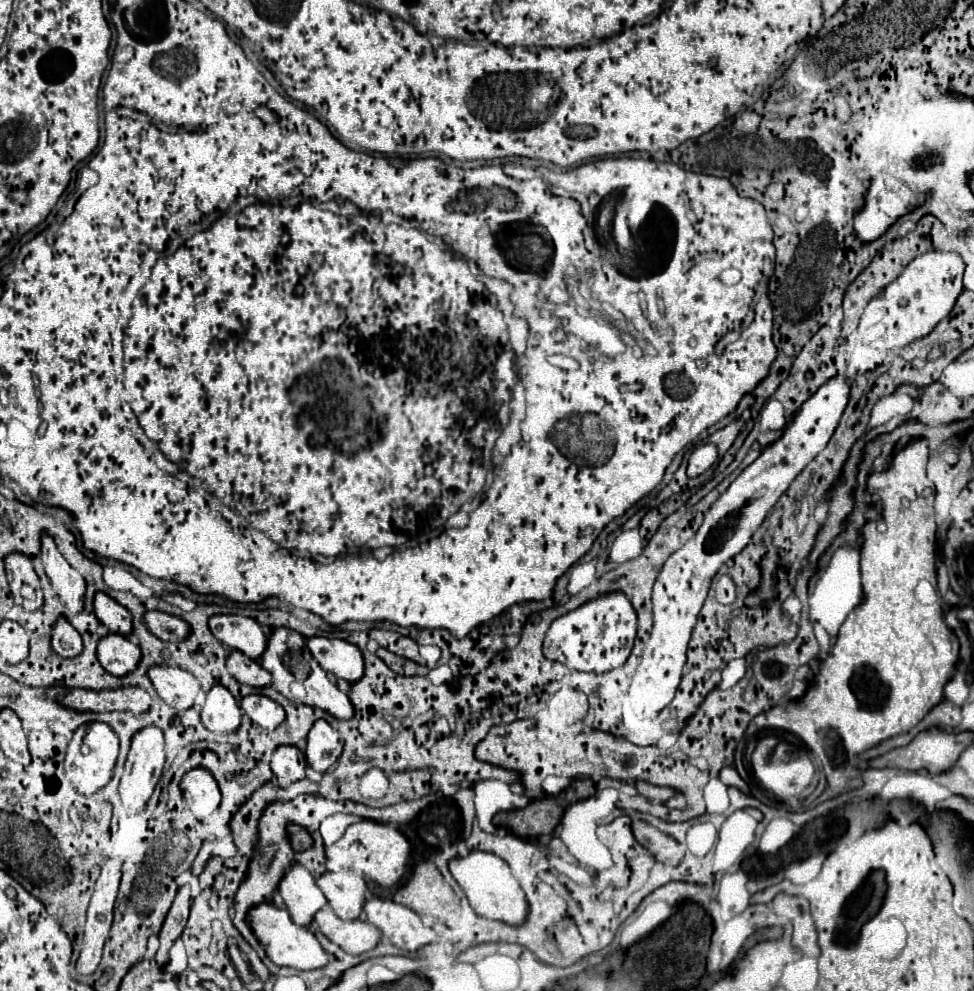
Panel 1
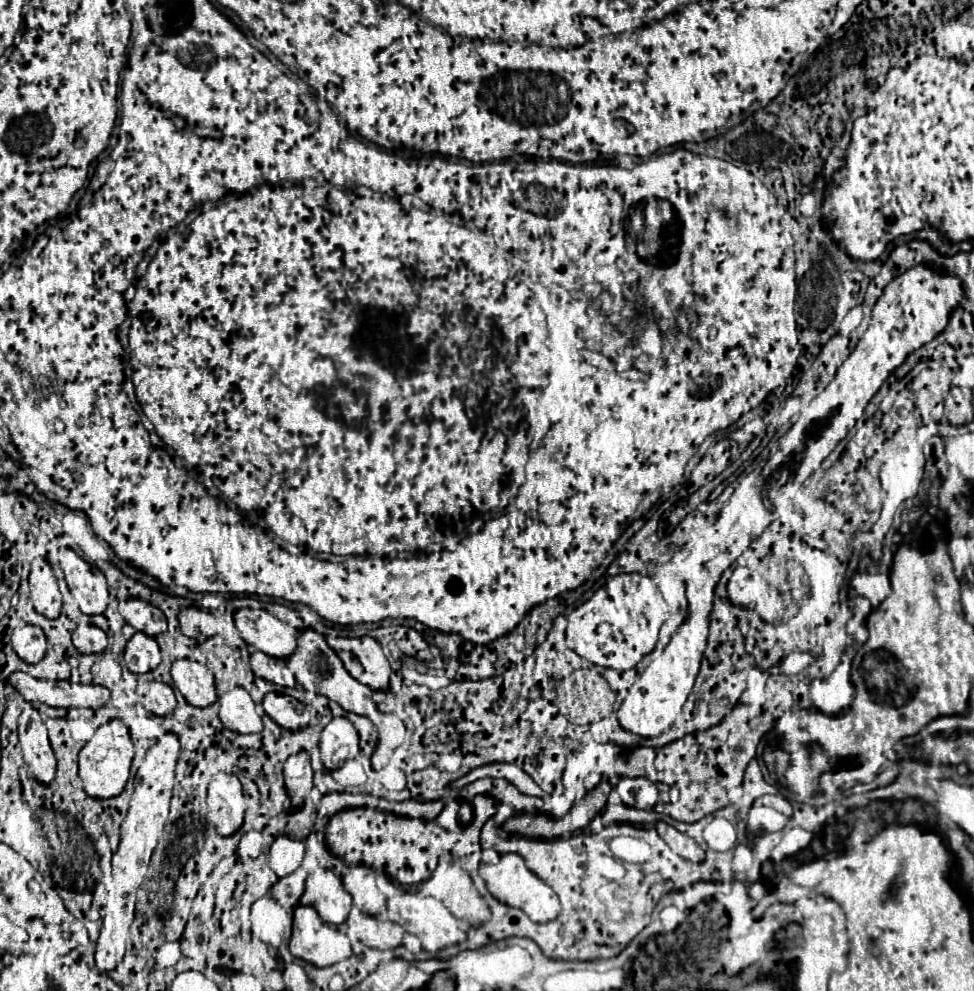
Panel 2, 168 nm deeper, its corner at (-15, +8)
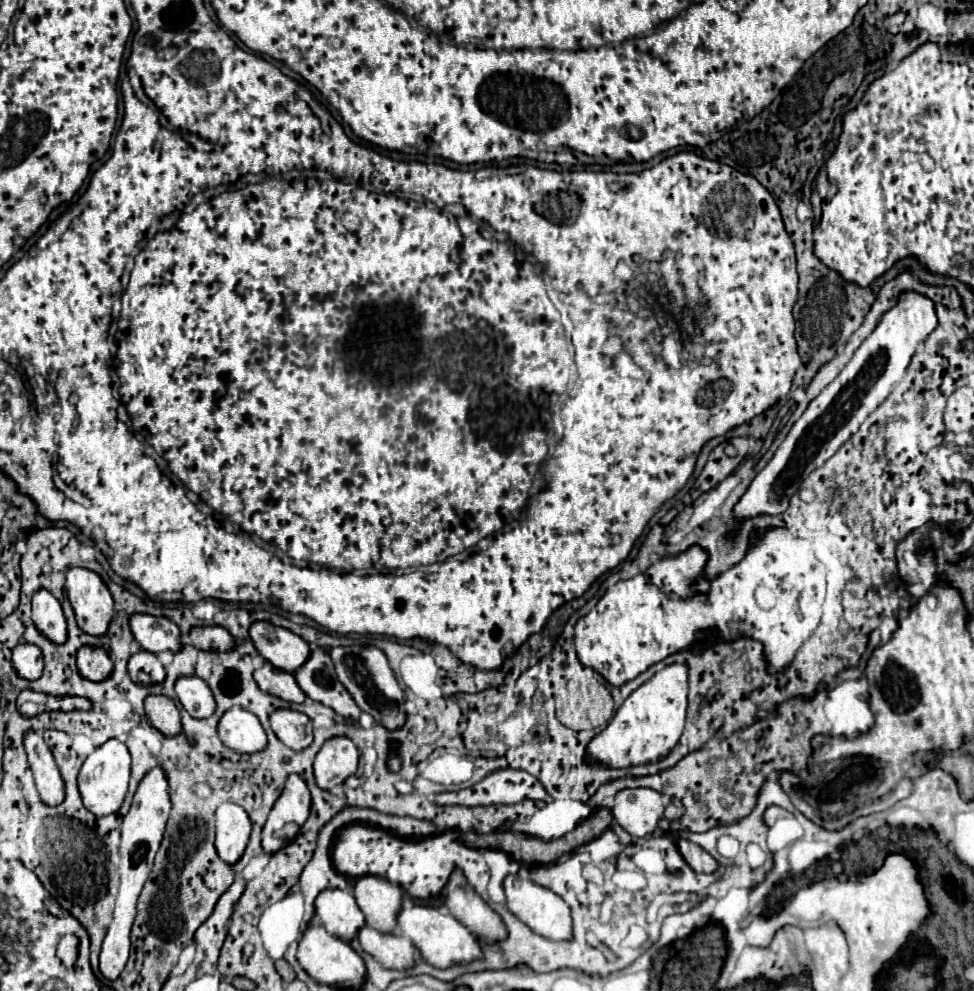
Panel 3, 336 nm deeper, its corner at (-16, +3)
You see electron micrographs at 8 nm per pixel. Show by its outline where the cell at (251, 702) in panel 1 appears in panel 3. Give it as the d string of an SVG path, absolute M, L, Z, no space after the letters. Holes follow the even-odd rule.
M278 709L270 715L270 725L276 737L294 751L302 751L312 743L312 721L304 713Z

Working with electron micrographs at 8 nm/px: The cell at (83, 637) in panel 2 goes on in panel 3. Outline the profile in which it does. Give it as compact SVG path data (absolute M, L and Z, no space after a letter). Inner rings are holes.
M84 647L78 653L78 673L88 681L106 681L114 669L112 659L100 647Z

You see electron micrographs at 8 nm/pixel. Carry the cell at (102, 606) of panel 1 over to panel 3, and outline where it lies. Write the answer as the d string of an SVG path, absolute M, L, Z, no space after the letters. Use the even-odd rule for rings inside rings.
M136 615L130 621L130 629L140 643L144 651L160 653L160 651L172 651L178 653L182 649L180 641L180 629L166 617L154 617L154 615Z

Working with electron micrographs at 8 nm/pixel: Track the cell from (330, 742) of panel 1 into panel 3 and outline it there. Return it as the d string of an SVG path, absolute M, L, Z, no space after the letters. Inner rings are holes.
M346 737L328 739L314 761L314 781L320 789L330 791L342 785L358 769L360 753L356 745Z

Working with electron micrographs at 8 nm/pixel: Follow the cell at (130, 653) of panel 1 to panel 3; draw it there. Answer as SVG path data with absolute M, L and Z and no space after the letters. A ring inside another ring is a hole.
M140 651L130 657L128 673L130 673L130 679L138 685L148 685L148 683L156 685L166 679L166 671L162 663L154 653L148 653L148 651Z

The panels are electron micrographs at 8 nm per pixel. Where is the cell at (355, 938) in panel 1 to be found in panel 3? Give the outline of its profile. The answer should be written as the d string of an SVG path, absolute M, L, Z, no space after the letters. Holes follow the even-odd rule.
M364 927L358 933L358 941L366 953L370 953L386 969L410 969L416 963L416 949L404 935L384 935L376 929Z

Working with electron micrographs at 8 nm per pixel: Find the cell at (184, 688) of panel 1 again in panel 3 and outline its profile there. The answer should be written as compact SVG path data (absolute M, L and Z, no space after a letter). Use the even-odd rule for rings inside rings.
M182 677L176 681L176 695L182 703L182 707L196 719L212 717L216 703L212 697L212 691L200 677Z

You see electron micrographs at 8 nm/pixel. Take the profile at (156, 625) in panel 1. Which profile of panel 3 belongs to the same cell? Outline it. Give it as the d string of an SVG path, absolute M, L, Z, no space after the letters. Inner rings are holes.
M224 627L192 629L190 641L202 651L232 651L234 649L234 637Z

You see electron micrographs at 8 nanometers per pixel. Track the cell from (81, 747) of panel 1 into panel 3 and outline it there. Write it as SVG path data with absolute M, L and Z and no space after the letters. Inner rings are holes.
M118 739L106 741L100 749L92 751L78 775L78 789L82 795L82 803L84 807L94 813L96 817L102 815L110 815L116 813L120 809L120 805L124 803L126 791L128 791L128 779L130 779L130 753L126 749L126 745Z

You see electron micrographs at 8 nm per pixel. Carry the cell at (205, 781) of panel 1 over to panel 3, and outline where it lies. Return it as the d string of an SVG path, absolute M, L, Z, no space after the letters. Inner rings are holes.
M224 801L216 811L216 851L218 857L228 863L236 865L248 845L248 837L252 831L252 823L246 811L236 805Z

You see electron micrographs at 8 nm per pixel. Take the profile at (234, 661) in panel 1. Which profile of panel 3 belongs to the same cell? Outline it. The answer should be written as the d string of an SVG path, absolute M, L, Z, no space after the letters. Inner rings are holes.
M266 663L262 669L254 671L254 679L258 683L258 687L274 697L280 697L282 701L288 703L304 703L306 695L304 691L298 687L296 679L292 673L284 673L280 669L276 669L274 665Z

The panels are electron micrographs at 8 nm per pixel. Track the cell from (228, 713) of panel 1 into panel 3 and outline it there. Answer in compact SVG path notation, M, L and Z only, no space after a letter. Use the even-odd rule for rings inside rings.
M228 709L218 723L220 741L236 753L258 753L266 749L266 733L256 715L246 709Z

